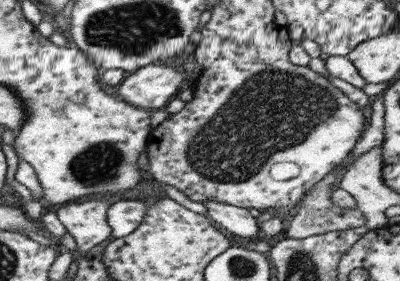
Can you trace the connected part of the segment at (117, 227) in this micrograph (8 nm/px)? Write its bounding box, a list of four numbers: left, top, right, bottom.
[106,200,146,239]

